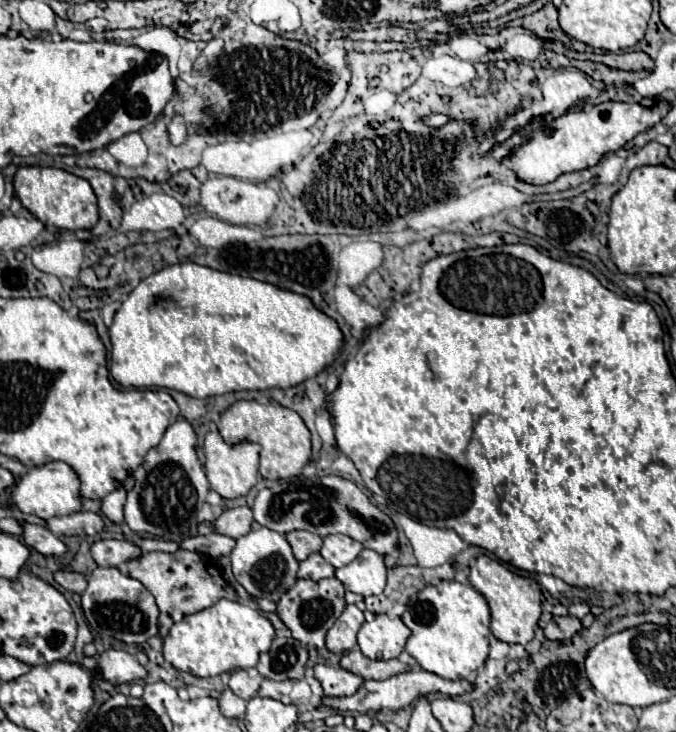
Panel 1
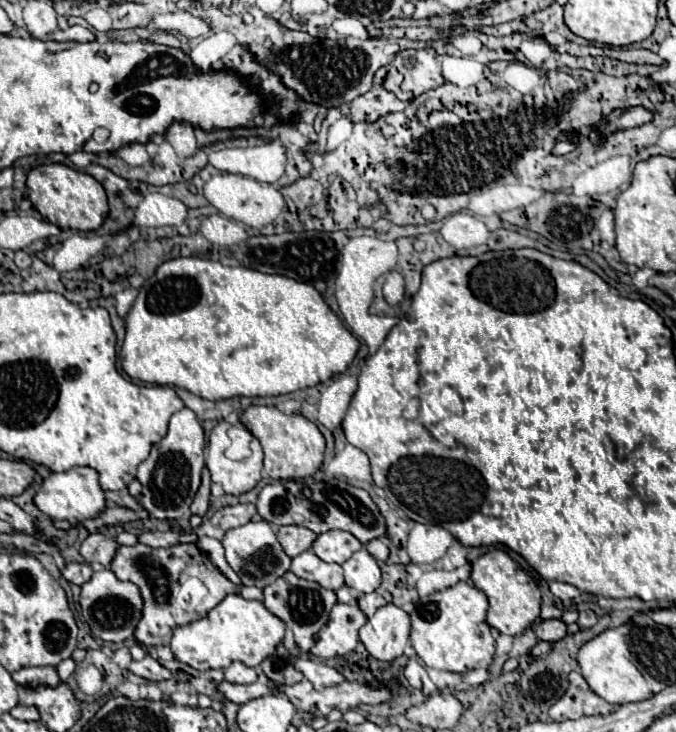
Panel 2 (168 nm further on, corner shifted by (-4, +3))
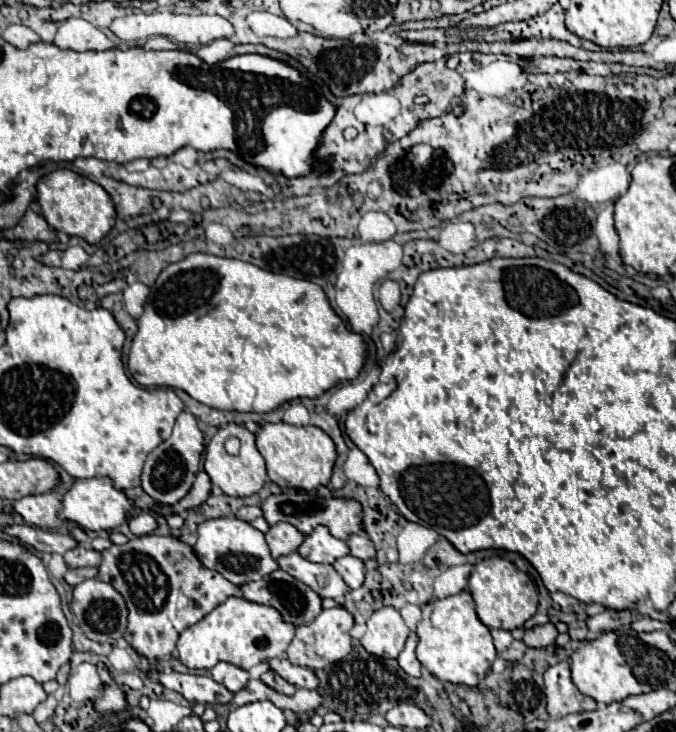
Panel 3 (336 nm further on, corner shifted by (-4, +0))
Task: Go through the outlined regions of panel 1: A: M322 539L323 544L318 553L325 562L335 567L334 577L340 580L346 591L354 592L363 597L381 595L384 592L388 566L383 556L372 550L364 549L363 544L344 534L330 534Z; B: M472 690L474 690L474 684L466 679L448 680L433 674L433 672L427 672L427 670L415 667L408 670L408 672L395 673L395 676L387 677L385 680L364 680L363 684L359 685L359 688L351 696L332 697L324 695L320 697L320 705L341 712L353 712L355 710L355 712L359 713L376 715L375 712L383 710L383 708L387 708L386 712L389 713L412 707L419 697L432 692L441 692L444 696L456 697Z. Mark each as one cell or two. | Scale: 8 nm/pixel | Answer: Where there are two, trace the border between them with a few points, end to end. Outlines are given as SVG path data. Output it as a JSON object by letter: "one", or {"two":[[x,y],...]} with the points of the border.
{"A":{"two":[[363,548],[352,560],[336,569]]},"B":"one"}

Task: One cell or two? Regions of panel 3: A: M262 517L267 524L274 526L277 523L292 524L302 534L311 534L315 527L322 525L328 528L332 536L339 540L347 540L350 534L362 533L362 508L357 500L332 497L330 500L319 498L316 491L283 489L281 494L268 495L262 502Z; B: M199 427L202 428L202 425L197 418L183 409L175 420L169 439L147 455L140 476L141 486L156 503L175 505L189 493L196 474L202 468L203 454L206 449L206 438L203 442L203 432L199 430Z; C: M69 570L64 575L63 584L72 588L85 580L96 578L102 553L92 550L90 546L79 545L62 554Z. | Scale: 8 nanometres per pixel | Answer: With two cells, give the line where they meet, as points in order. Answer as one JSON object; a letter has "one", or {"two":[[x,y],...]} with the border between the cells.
{"A":"one","B":"one","C":{"two":[[97,567],[81,566],[69,569]]}}

